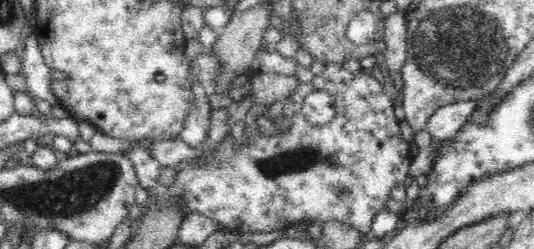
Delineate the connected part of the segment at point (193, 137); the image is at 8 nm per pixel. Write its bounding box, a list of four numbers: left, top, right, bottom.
[178,80,213,149]

